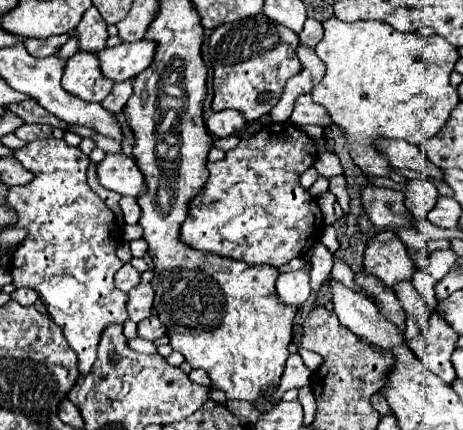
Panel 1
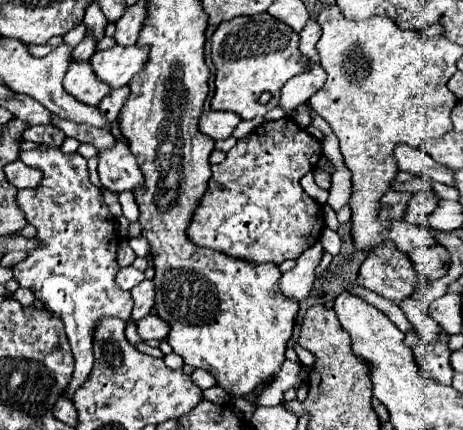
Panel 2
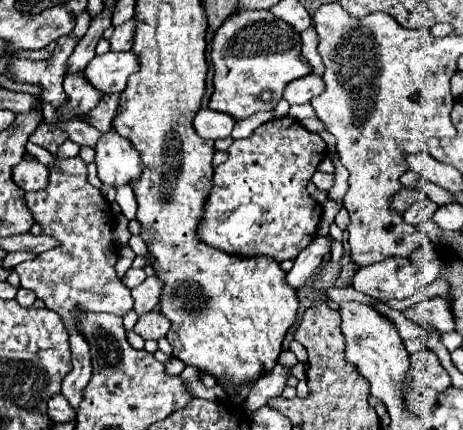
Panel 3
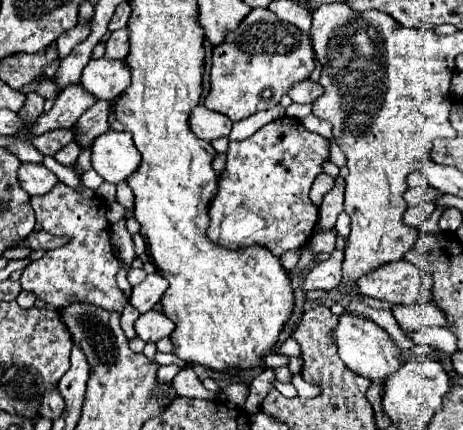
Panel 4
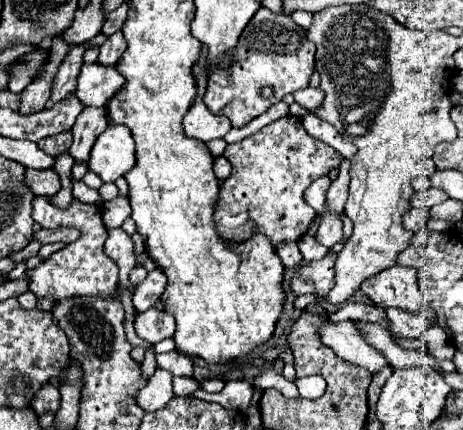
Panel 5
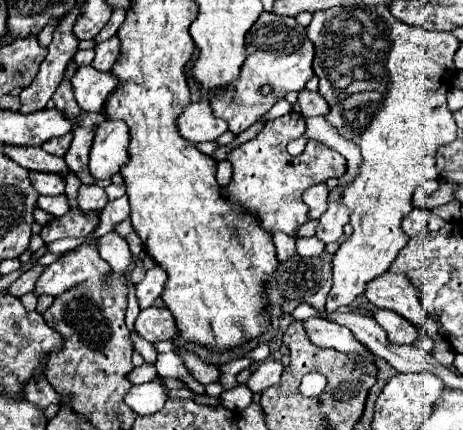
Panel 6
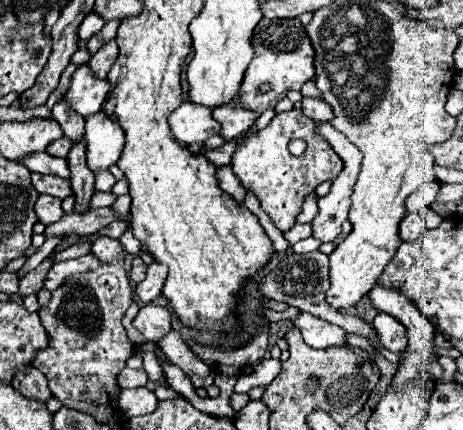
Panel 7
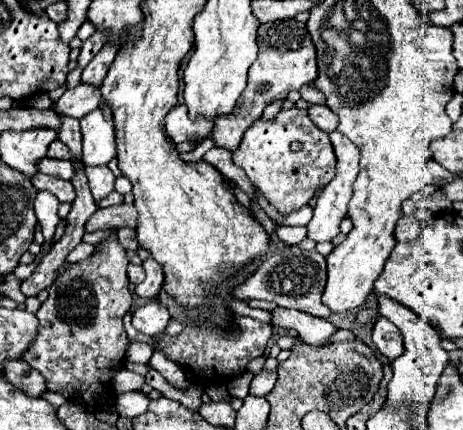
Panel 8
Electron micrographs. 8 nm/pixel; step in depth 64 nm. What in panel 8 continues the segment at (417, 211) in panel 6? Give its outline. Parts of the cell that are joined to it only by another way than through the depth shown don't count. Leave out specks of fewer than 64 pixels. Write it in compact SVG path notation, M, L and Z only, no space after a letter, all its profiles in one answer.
M402 216L396 224L394 236L398 242L410 242L416 240L422 232L422 222L416 216Z

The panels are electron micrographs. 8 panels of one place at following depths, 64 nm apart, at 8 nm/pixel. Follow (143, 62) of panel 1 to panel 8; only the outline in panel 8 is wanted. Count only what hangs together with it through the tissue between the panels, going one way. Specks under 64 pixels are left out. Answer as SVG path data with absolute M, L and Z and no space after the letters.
M78 82L76 88L64 92L64 96L54 104L56 112L64 112L68 116L84 118L88 112L96 110L102 102L100 86L92 86L88 82Z

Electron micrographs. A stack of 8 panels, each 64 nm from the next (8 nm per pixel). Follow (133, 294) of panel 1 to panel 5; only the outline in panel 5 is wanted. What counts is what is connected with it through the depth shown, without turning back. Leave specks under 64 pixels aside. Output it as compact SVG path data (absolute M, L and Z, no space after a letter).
M158 268L152 270L146 276L146 280L140 282L134 290L134 308L138 312L146 312L148 308L152 308L156 304L156 300L160 300L166 286L168 286L168 280L166 280L164 272L160 272Z

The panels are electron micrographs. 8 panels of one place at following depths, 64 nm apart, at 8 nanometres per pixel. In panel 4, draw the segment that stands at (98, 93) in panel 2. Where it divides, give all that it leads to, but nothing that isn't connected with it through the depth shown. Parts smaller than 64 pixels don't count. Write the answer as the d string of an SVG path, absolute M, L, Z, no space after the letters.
M68 84L56 98L52 110L48 114L42 114L40 120L32 126L32 134L38 136L54 128L72 128L76 120L94 104L96 96L92 96L82 84Z

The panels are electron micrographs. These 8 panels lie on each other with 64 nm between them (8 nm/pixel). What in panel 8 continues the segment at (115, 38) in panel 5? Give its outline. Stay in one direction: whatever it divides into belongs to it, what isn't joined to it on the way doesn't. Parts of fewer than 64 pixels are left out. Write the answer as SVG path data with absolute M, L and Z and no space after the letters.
M106 44L106 46L90 60L90 64L82 70L82 80L88 82L88 84L94 84L94 86L100 86L102 80L104 80L104 76L108 74L110 64L112 64L114 58L116 58L116 52L118 52L118 48L116 48L114 44Z

